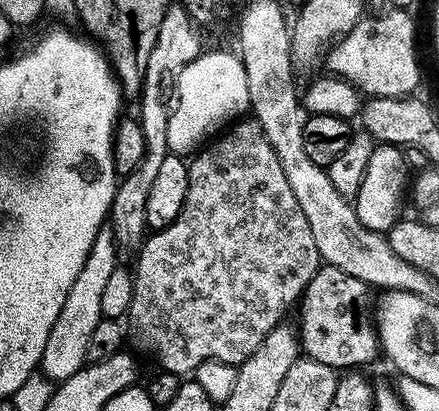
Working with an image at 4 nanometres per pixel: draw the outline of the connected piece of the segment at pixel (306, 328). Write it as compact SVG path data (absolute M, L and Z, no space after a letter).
M321 263L320 269L314 274L314 278L306 286L303 296L298 301L298 309L300 308L300 324L298 323L298 335L300 338L300 346L303 355L309 360L314 362L322 362L326 366L337 370L356 370L361 366L360 364L368 364L377 355L381 355L382 349L380 346L380 333L378 331L378 320L374 315L374 304L372 308L372 295L374 295L373 289L366 282L362 282L358 278L354 278L354 274L346 274L346 270L338 270L338 266L333 264Z

